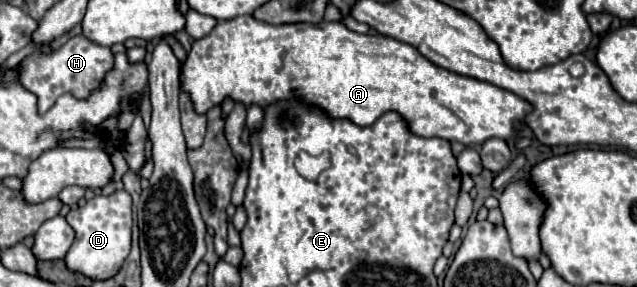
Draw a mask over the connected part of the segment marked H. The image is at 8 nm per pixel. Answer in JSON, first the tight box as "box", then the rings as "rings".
{"box":[19,35,113,113],"rings":[[[77,35],[71,37],[61,49],[55,49],[51,55],[43,55],[41,51],[35,51],[33,55],[21,61],[21,67],[23,67],[19,75],[21,85],[37,95],[39,113],[45,113],[47,109],[53,107],[57,97],[61,97],[63,93],[73,93],[79,99],[87,97],[101,83],[103,75],[113,67],[113,53],[109,47],[85,39],[85,35]]]}

